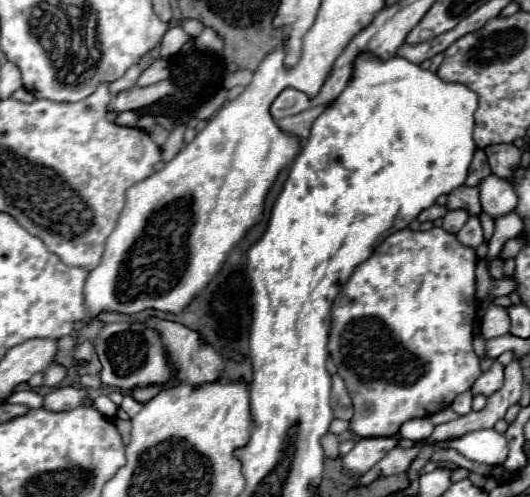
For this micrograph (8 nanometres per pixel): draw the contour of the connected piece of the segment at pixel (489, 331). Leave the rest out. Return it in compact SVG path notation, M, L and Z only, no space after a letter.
M488 305L484 319L482 319L482 335L484 339L492 339L492 337L500 337L506 335L510 329L510 317L508 311L504 307L498 305Z

